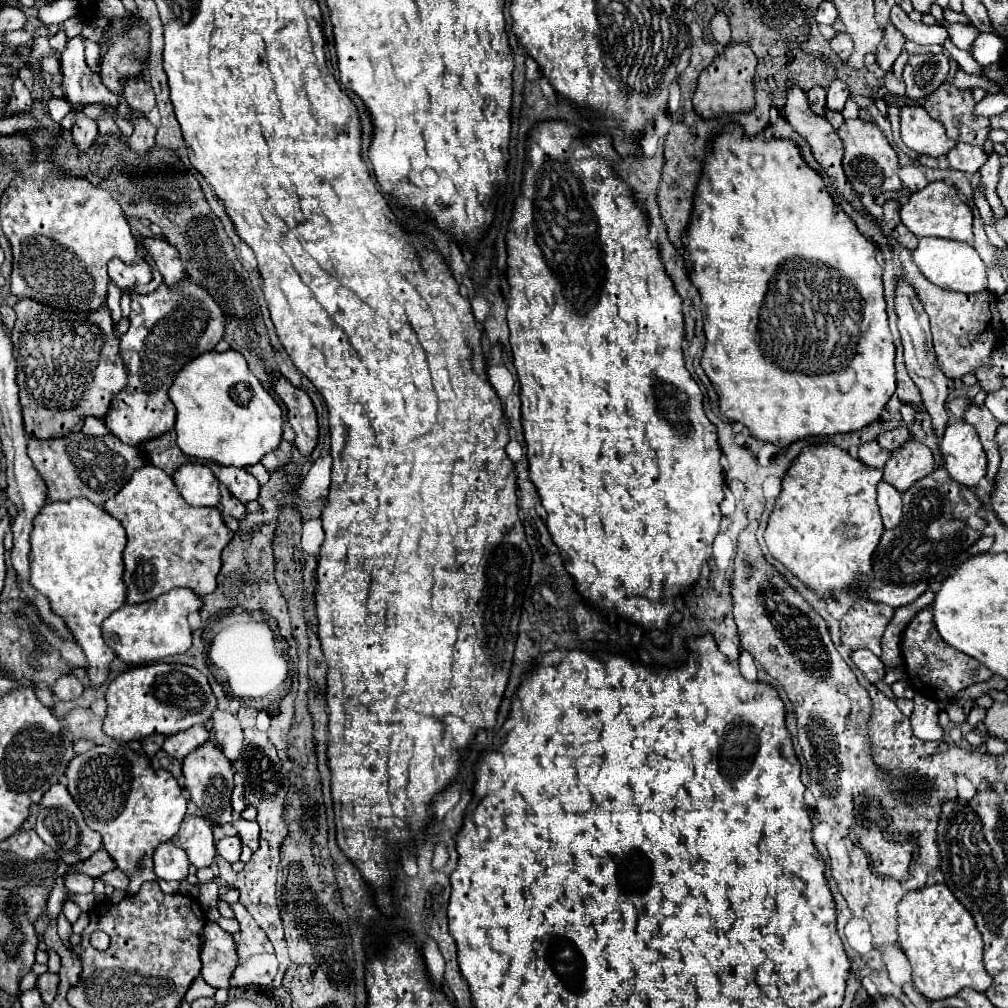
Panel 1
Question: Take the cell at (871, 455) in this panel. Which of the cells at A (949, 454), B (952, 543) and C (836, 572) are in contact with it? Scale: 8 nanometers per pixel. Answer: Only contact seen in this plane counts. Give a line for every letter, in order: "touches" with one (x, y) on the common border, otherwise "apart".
A: apart
B: apart
C: touches (869, 465)

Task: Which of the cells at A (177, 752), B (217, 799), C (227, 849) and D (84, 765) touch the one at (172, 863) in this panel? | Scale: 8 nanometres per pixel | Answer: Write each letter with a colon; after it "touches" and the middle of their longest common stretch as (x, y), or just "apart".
A: apart
B: apart
C: apart
D: touches (152, 858)

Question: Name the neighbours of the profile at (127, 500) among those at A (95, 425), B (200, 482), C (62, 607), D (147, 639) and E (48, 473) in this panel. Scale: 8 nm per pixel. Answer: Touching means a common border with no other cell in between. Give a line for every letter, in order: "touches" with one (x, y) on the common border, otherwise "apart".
A: apart
B: touches (186, 501)
C: touches (123, 551)
D: touches (165, 593)
E: touches (124, 484)

